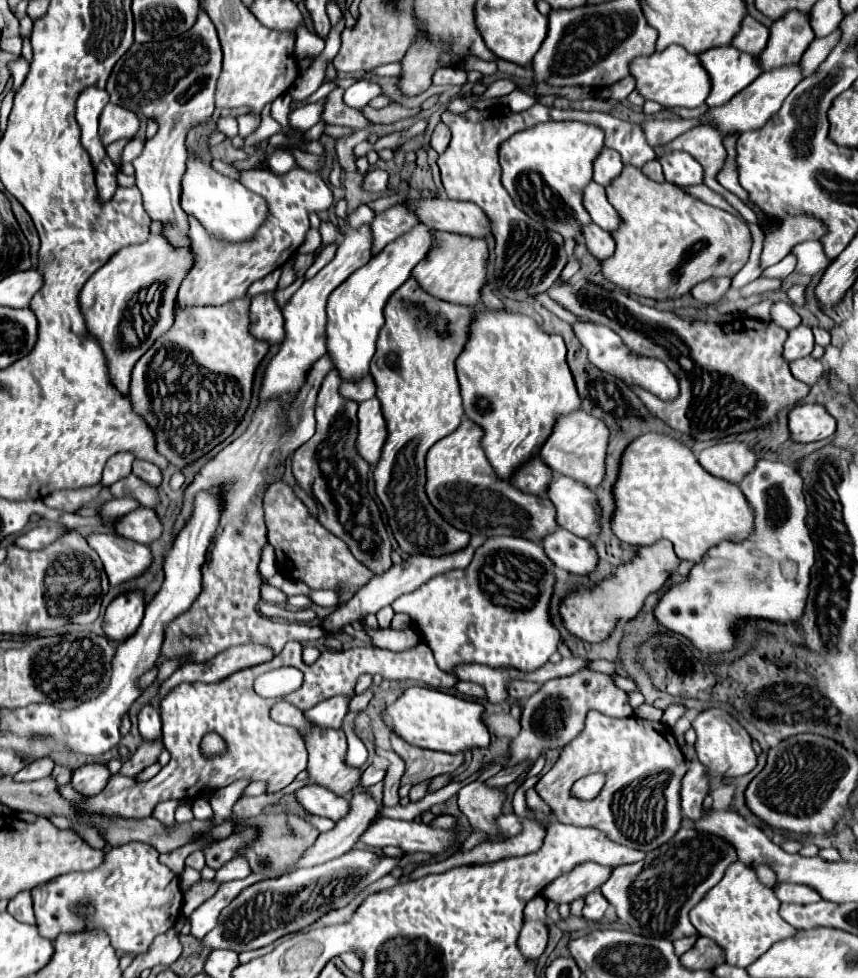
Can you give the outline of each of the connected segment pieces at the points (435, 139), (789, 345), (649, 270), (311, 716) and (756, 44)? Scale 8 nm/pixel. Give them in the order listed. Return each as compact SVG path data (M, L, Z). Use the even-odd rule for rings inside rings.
M438 123L434 133L432 133L432 139L430 139L430 147L436 151L436 153L442 153L446 147L448 147L448 141L450 141L450 129L444 125L444 123Z
M798 325L788 333L788 339L784 343L784 359L790 363L794 359L808 357L814 349L814 335L808 325Z
M626 165L624 171L616 177L614 185L606 187L606 195L622 217L622 223L620 229L612 233L616 239L616 253L602 261L602 273L606 279L634 295L652 299L684 297L690 295L690 289L698 281L706 281L710 277L734 277L750 257L752 233L740 215L706 205L700 199L680 191L672 183L650 181L638 167Z
M332 697L328 701L322 701L304 713L306 721L320 729L340 729L342 719L348 713L348 701L350 699L346 697Z
M746 17L742 21L742 27L740 27L738 35L734 37L732 45L740 51L746 51L746 53L752 53L754 57L758 57L766 49L768 37L770 37L770 29L766 25L758 23L752 17Z

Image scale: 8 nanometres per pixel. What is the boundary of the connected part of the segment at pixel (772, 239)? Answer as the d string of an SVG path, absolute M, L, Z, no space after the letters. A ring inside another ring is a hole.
M798 213L794 217L784 217L782 225L776 233L766 235L764 251L762 251L762 267L770 267L780 263L794 245L820 239L826 235L826 227L816 217L808 217L808 213Z

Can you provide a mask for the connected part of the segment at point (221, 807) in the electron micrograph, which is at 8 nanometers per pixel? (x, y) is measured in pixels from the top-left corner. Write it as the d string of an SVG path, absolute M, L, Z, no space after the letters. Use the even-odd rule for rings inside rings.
M238 781L238 783L232 783L224 789L218 789L218 793L212 795L210 805L214 809L214 823L216 825L224 823L232 815L232 805L238 801L238 797L246 785L248 785L248 781L242 781L242 783Z

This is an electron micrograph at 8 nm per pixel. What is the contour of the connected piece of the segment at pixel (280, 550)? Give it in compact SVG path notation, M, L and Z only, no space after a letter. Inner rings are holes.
M284 481L274 483L268 487L264 497L264 517L268 525L268 539L270 545L274 545L278 571L284 573L288 579L302 581L310 589L342 589L342 603L348 601L362 585L366 585L374 573L366 569L360 561L354 561L354 555L350 553L350 547L330 533L316 515L308 511L308 507L298 499L292 491L292 487Z

